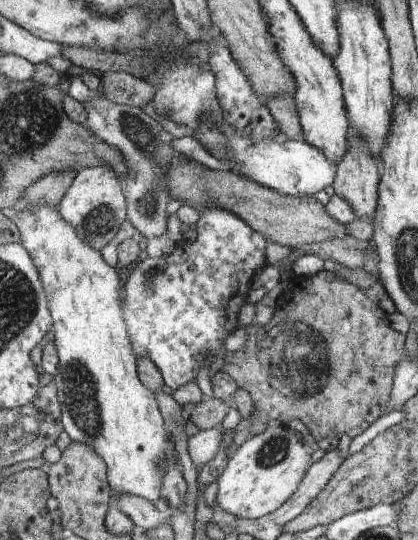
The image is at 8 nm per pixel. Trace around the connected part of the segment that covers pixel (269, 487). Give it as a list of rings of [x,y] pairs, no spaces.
[[[290,418],[253,436],[235,452],[217,481],[220,508],[238,518],[260,518],[278,510],[299,490],[314,464],[311,453],[304,437],[293,429]]]

